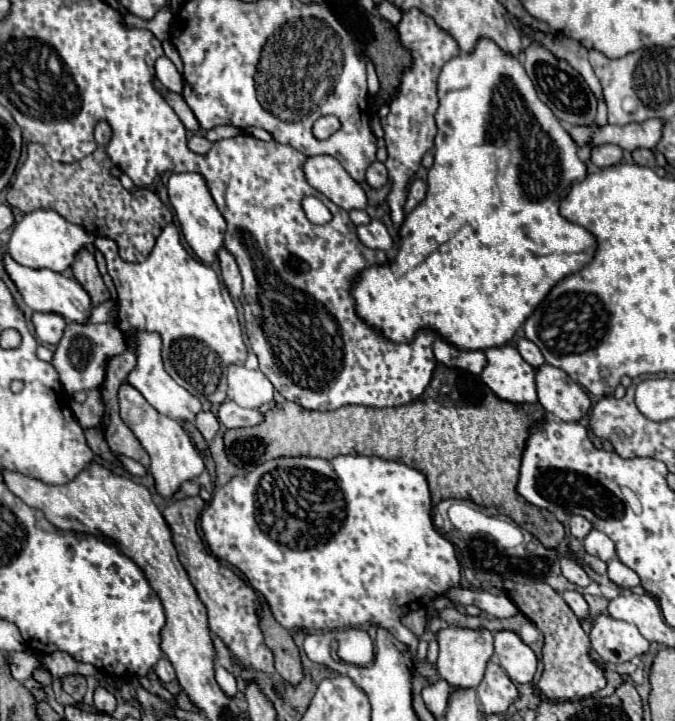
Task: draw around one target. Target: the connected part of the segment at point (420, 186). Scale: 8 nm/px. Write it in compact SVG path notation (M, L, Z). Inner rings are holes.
M413 180L411 186L409 186L409 196L407 196L407 202L405 202L405 212L411 212L425 198L425 192L427 192L427 184L423 180Z

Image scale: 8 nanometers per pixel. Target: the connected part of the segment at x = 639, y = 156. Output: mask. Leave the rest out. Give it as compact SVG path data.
M635 150L633 160L641 166L649 166L649 168L655 166L655 154L651 150Z

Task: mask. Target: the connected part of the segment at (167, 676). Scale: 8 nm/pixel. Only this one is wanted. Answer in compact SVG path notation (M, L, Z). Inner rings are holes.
M161 658L155 664L155 672L157 672L161 682L173 682L175 680L175 670L173 670L173 666L171 666L171 662L167 658Z

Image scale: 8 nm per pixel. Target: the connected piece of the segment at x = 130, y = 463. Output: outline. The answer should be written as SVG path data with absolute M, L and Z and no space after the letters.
M113 454L113 456L127 468L127 472L131 472L131 474L135 474L135 476L143 476L143 474L145 474L145 468L143 468L139 462L135 462L135 460L127 458L127 456L121 456L121 454Z

